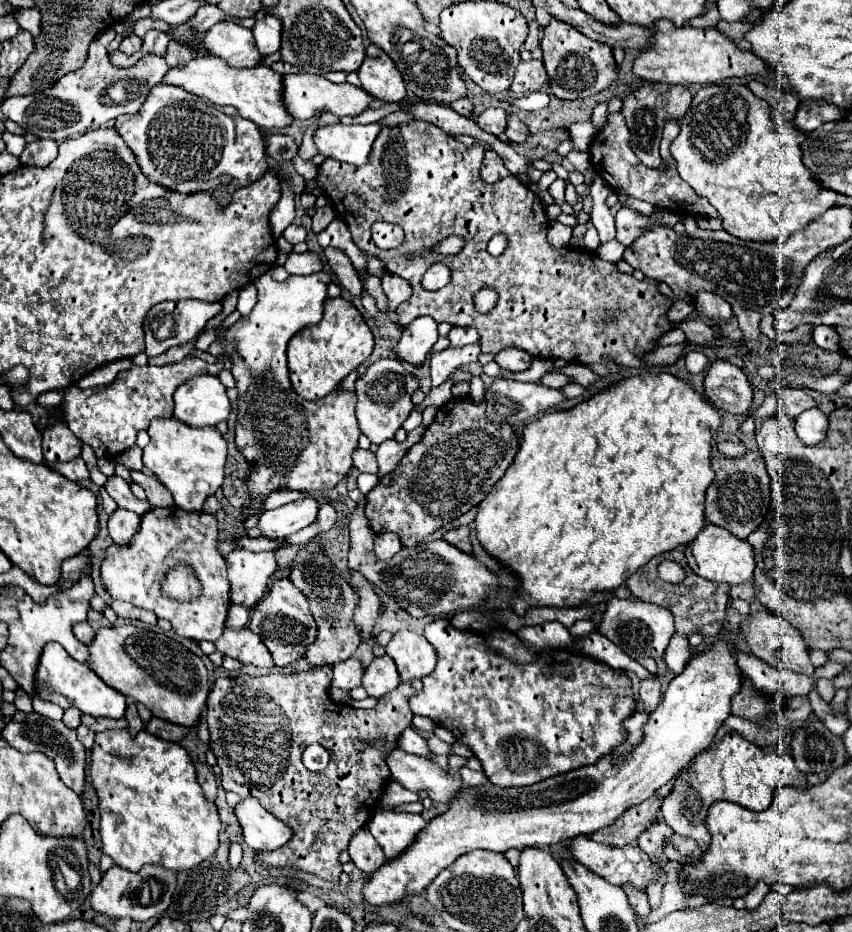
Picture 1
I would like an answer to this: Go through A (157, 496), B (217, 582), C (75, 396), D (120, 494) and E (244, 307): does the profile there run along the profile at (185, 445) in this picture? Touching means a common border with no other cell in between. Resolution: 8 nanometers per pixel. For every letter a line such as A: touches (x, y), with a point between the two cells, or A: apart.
A: touches (167, 489)
B: touches (185, 510)
C: touches (158, 416)
D: apart
E: apart

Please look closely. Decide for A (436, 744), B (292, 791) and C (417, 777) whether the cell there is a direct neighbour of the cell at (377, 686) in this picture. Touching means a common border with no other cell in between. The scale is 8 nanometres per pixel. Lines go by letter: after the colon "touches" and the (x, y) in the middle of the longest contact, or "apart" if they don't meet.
A: apart
B: touches (390, 691)
C: apart

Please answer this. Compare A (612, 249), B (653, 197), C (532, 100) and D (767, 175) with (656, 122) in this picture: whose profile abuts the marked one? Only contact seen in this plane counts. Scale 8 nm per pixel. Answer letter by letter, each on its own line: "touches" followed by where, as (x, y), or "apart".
A: apart
B: touches (658, 145)
C: apart
D: touches (687, 108)

